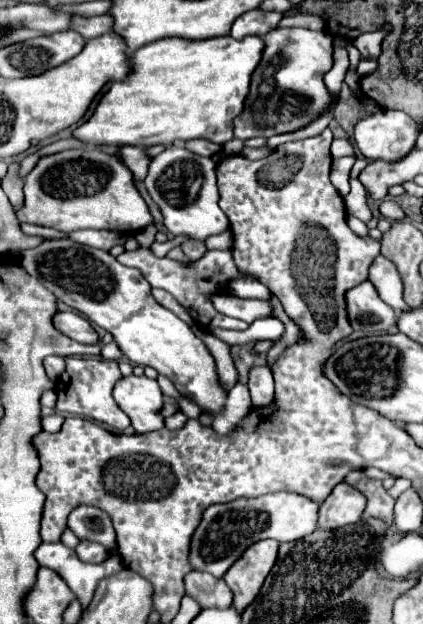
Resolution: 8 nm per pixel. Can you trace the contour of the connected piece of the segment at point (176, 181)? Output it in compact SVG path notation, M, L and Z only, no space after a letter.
M181 144L163 150L149 164L149 172L145 178L145 188L153 202L161 208L165 226L173 236L187 234L193 240L205 240L207 236L221 234L229 228L229 220L219 208L219 192L217 192L217 162L211 158L197 156L183 148Z

